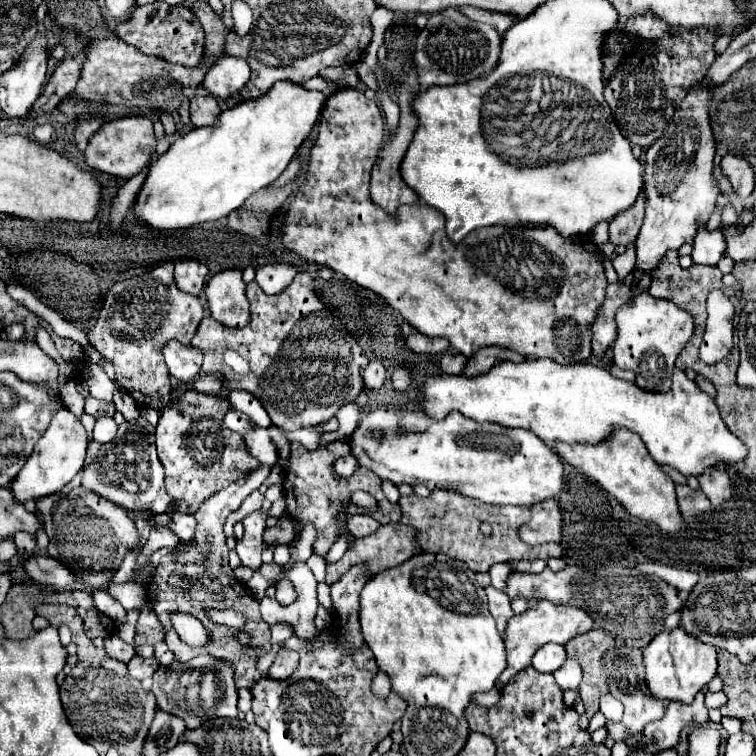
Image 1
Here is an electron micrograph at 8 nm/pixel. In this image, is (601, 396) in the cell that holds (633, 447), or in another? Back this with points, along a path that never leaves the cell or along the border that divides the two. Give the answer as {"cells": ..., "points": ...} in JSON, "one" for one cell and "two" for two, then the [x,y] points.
{"cells":"two","points":[[551,446],[556,441],[569,444],[577,442],[601,443],[614,429],[627,429],[636,432],[641,437],[648,453],[660,465]]}

